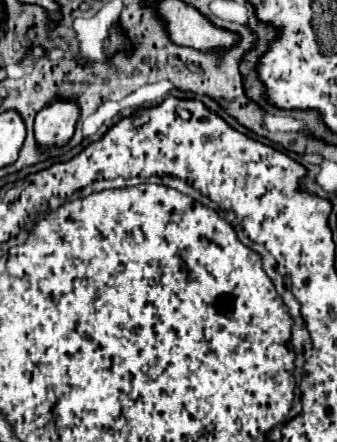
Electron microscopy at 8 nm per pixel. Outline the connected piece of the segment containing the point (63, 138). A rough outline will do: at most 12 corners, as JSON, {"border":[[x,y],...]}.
{"border":[[57,96],[35,116],[35,140],[61,146],[73,136],[79,104]]}

